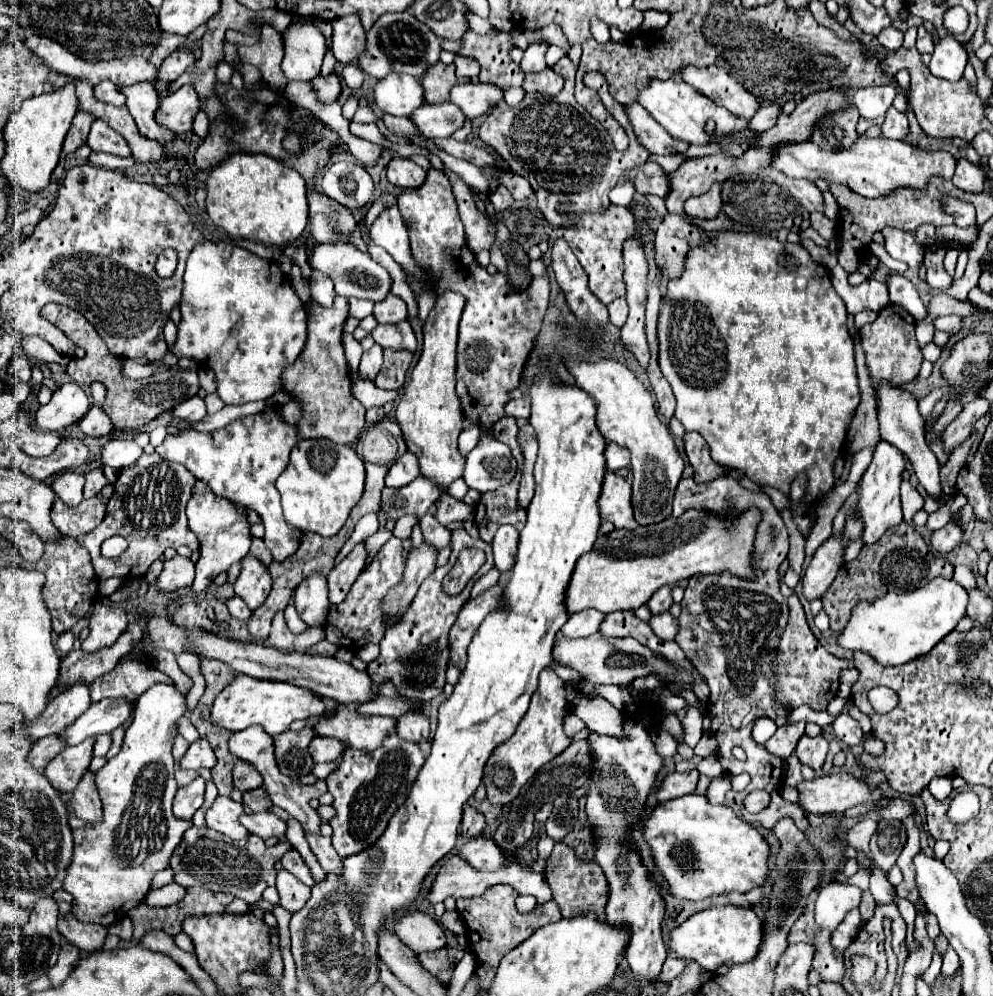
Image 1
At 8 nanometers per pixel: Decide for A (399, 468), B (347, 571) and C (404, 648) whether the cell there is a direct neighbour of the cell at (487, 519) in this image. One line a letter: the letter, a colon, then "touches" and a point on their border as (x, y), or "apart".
A: apart
B: apart
C: touches (484, 541)

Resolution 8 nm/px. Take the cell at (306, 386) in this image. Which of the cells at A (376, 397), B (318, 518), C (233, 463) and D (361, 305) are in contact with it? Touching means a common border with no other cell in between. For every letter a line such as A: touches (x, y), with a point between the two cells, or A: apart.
A: touches (356, 397)
B: touches (327, 438)
C: touches (296, 432)
D: touches (348, 306)

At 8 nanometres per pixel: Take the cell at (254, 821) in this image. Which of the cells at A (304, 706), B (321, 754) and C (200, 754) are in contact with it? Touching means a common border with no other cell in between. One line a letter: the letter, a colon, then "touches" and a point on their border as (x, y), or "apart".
A: apart
B: apart
C: apart

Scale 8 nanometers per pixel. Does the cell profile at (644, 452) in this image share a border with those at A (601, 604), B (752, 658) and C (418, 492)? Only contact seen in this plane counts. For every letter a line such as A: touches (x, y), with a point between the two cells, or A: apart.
A: touches (655, 523)
B: touches (672, 502)
C: apart

